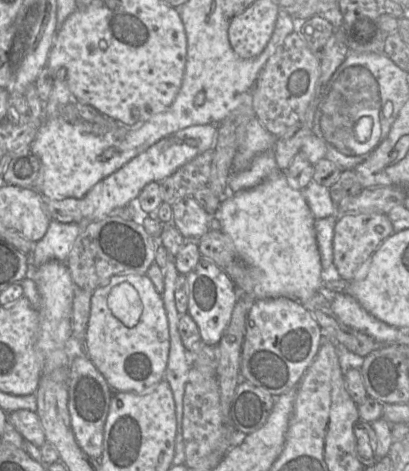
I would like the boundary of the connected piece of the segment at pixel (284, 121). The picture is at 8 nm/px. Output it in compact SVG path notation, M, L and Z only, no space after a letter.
M296 31L288 34L261 69L252 90L252 107L256 118L267 131L274 136L281 136L299 122L316 94L320 74L321 60L312 53L305 39Z

